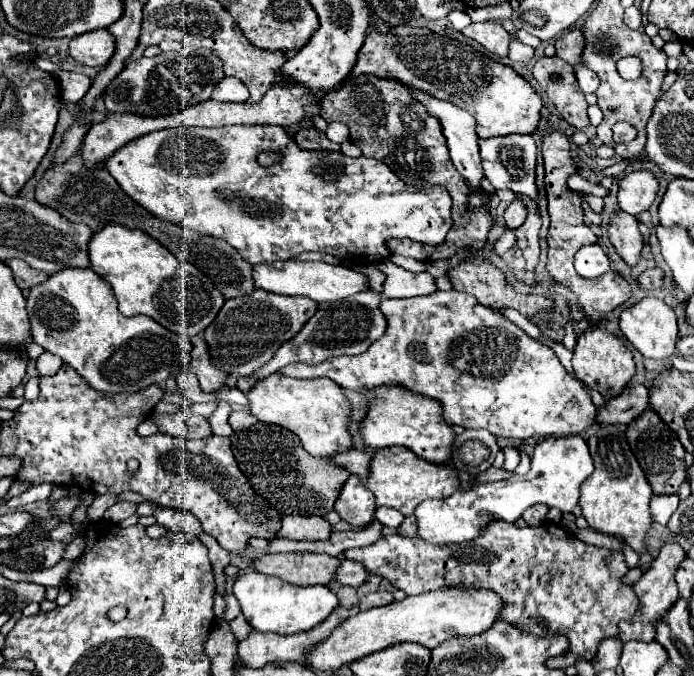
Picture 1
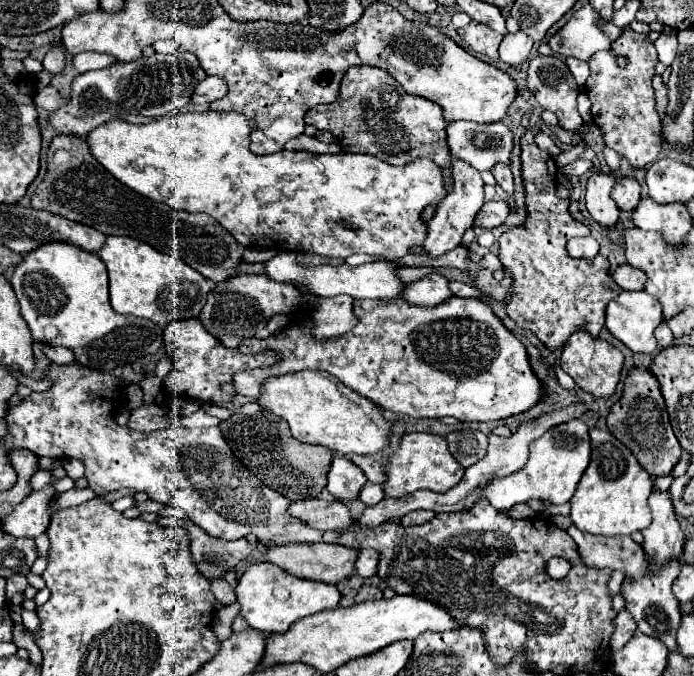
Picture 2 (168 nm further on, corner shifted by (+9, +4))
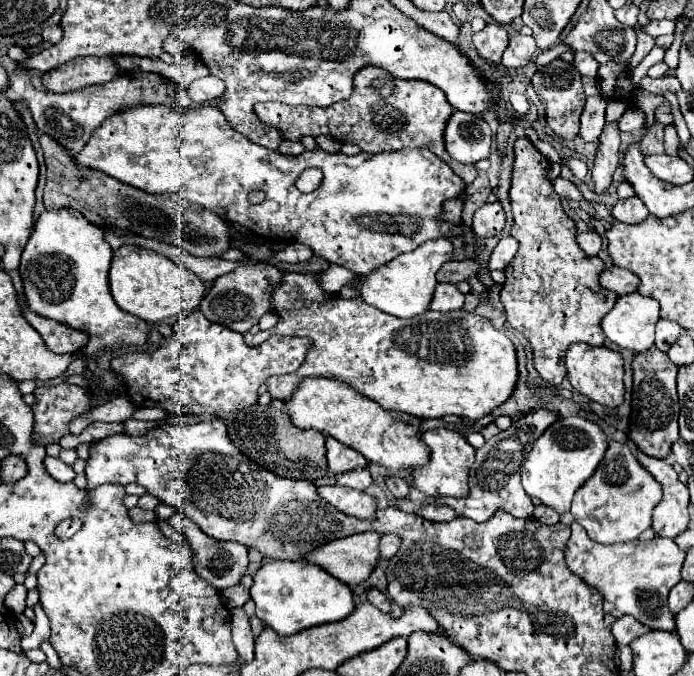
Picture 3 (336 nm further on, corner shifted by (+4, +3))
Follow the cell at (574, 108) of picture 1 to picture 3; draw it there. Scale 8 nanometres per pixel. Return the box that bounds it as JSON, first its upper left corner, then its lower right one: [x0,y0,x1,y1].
[531,59,585,139]

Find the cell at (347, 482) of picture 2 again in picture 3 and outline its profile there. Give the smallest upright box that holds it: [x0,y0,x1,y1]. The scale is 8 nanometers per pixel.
[327,439,367,475]

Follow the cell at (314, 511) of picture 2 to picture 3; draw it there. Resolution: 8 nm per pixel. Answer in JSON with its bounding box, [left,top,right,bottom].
[317,485,375,519]

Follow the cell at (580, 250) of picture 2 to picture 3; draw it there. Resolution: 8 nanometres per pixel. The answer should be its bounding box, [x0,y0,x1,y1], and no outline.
[577,231,601,255]

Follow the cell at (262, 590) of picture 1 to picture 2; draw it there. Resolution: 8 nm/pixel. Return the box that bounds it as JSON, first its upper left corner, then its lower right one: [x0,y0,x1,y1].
[236,562,340,634]

